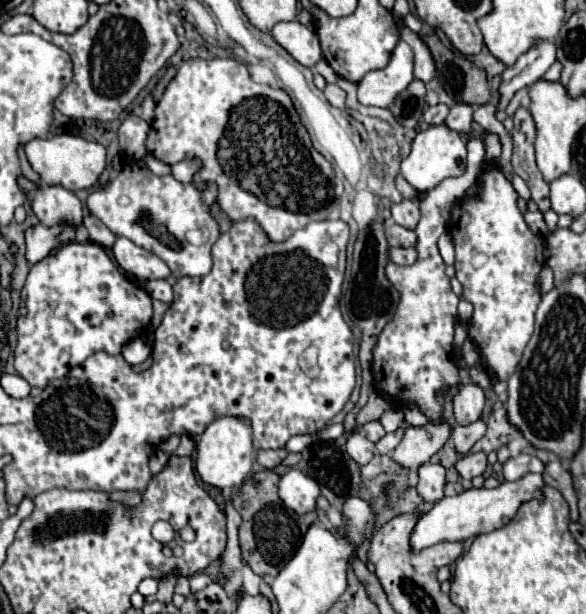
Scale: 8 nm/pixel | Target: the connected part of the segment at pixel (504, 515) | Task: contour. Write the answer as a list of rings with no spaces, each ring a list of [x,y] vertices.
[[[527,474],[515,482],[501,482],[497,488],[469,488],[457,496],[445,496],[439,500],[427,514],[423,514],[415,526],[415,532],[411,534],[411,546],[415,550],[423,550],[427,546],[433,546],[437,542],[457,542],[465,538],[475,538],[483,532],[493,532],[497,528],[503,528],[515,518],[515,512],[521,508],[527,500],[543,500],[543,478],[541,474]]]

